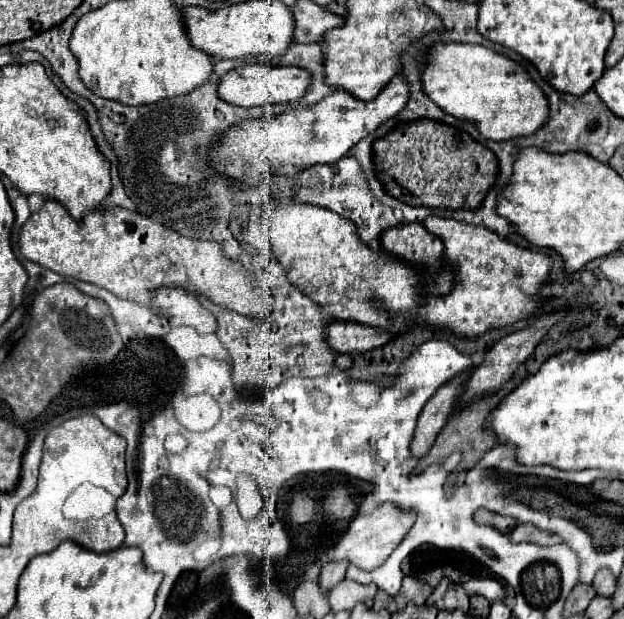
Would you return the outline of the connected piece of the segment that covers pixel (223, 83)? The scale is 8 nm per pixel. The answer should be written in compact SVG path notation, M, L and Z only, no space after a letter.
M245 63L243 67L231 69L219 79L219 99L239 105L239 107L255 107L265 103L287 103L301 99L309 87L309 73L301 67L279 67L267 63Z

